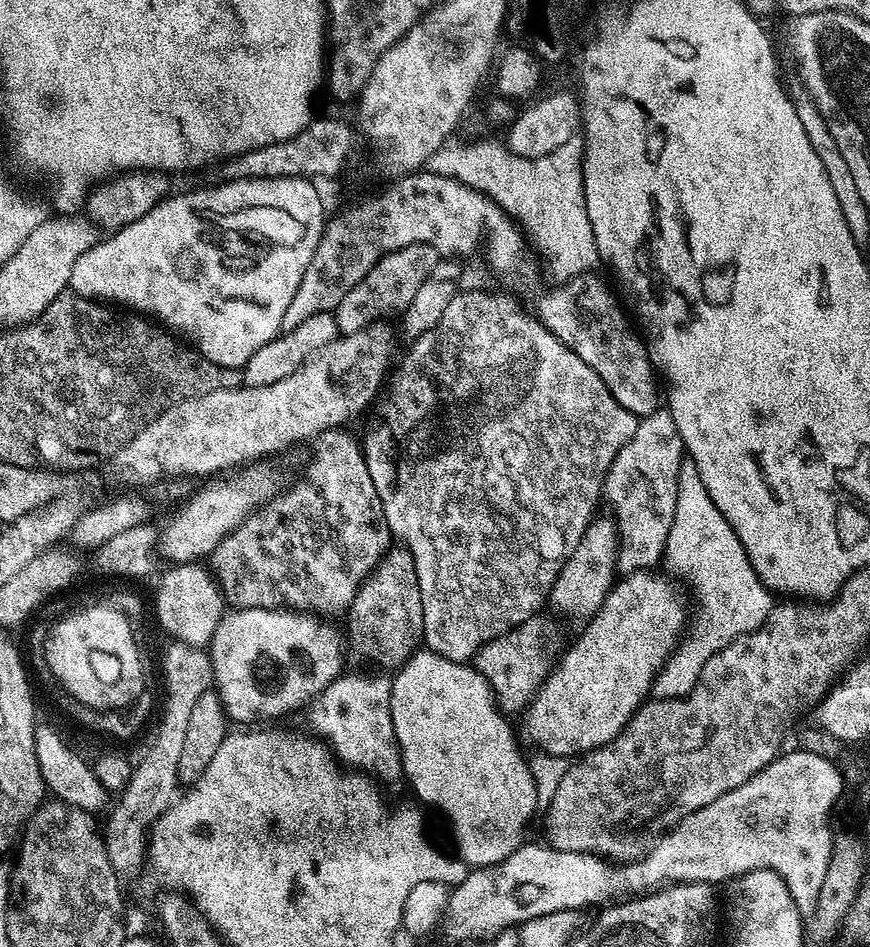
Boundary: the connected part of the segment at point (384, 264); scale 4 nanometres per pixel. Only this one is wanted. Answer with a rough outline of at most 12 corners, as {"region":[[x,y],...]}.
{"region":[[425,244],[394,250],[342,298],[341,333],[403,310],[440,260]]}

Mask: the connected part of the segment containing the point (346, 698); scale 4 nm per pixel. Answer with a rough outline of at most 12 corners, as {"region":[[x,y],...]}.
{"region":[[341,674],[307,705],[341,765],[404,775],[387,675]]}

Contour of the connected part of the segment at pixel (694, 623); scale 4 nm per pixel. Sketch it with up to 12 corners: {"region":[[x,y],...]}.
{"region":[[690,458],[662,564],[694,611],[652,683],[669,700],[764,625],[774,594]]}

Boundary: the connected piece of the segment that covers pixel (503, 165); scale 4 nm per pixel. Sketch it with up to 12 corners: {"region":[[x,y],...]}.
{"region":[[583,135],[538,159],[449,142],[423,171],[495,201],[553,281],[601,259]]}

